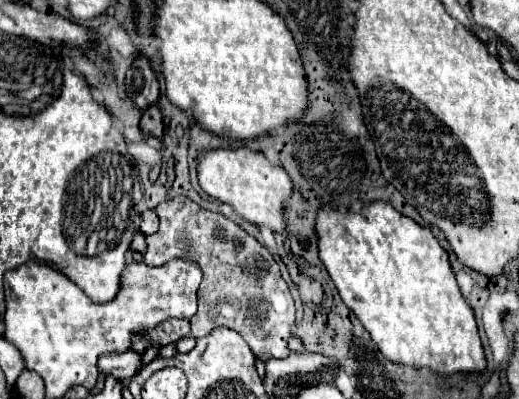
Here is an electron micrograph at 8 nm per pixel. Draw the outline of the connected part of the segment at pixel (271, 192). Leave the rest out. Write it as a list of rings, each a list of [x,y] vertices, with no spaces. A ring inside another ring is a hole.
[[[249,147],[201,151],[197,159],[197,179],[207,195],[231,205],[253,225],[265,225],[273,233],[285,231],[283,201],[293,193],[291,179],[283,167],[271,165],[261,151],[253,151]]]

